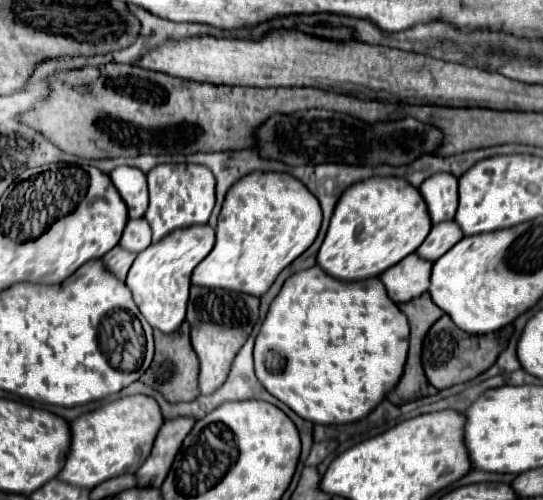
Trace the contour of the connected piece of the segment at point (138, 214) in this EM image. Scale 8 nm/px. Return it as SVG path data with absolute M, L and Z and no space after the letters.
M119 166L109 174L117 192L129 208L129 218L143 218L147 210L147 180L139 168Z

